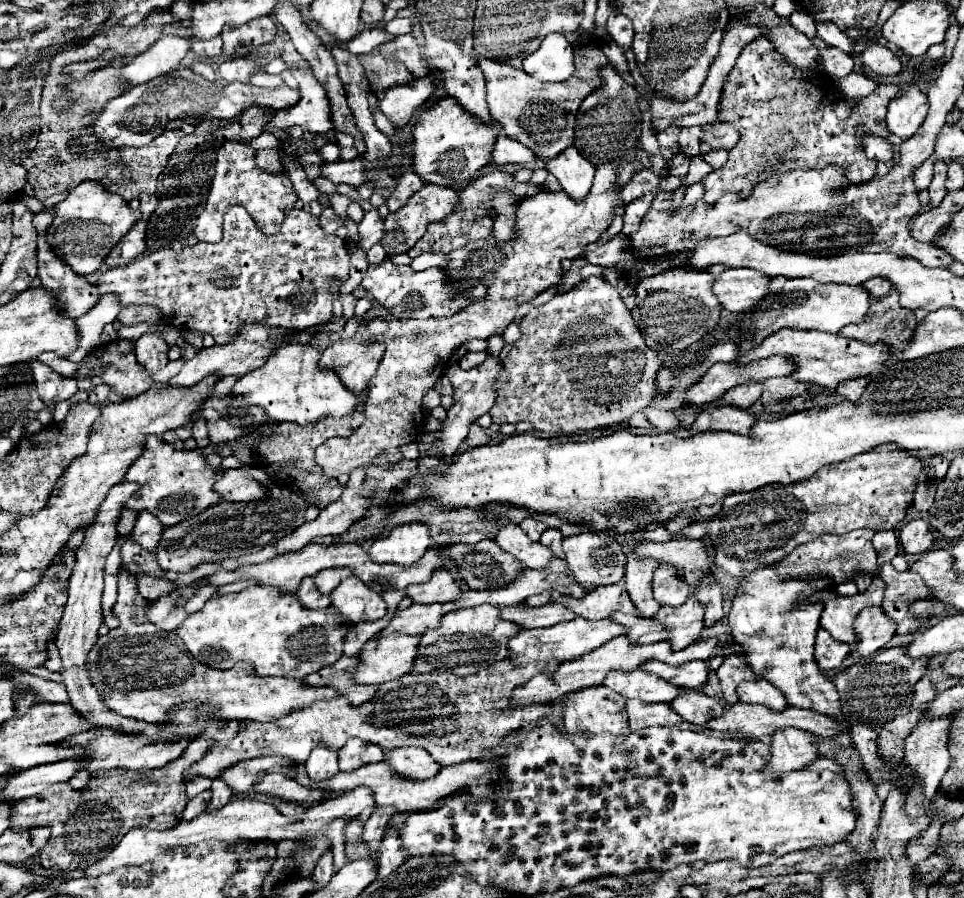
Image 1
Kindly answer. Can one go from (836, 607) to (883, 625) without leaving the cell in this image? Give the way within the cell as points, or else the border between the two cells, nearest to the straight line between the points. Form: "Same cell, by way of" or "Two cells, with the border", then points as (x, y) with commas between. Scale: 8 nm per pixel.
Two cells, with the border (852, 645), (857, 643), (857, 635), (855, 635), (853, 630), (855, 618), (861, 613), (861, 610), (869, 606), (881, 605)

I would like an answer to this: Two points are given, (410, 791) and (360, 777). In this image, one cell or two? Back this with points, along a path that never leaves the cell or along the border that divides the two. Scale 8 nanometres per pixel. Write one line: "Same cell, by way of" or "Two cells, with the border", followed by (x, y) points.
Same cell, by way of (386, 782)

